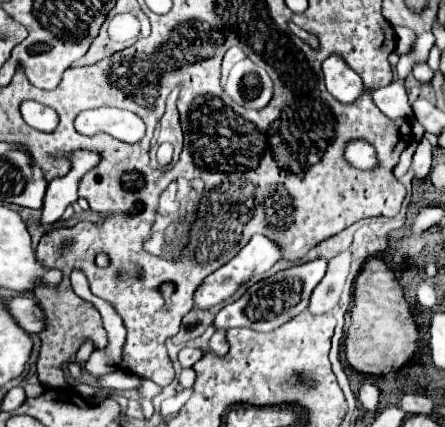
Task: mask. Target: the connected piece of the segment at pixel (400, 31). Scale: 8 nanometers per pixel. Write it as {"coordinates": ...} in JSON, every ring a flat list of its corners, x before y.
{"coordinates":[[397,27,397,53,399,53,399,55,409,53,411,47,413,47,413,39,415,39,415,35,413,35,411,29,407,29,407,27]]}

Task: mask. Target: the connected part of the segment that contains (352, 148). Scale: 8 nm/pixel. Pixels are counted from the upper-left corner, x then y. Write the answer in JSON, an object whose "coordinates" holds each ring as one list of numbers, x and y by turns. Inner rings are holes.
{"coordinates":[[351,141,345,149,345,157,359,169,367,169,367,167,375,167,377,165,377,157,375,157,375,149,365,143,365,141]]}

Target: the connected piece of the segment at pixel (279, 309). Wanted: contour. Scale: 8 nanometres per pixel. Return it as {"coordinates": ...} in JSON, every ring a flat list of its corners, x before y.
{"coordinates":[[319,257,319,259,307,261,303,265,295,265,295,267,277,271,269,279,263,279,263,281,251,285,237,301,227,303,217,313,217,317,215,317,215,335,211,337,213,353,217,353,217,355,227,353,227,339,225,339,227,327,249,327,249,329,255,329,255,331,273,331,273,329,281,327,283,323,291,321,301,311,305,311,307,305,309,305,311,291,323,279,325,269,327,269,327,259]]}

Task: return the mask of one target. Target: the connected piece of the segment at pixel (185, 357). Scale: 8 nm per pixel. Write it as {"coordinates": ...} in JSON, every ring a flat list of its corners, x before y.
{"coordinates":[[185,347,185,349,181,349,181,353,179,353,179,361,181,361,183,367,191,367,191,365,195,365,197,359,201,359,201,351,199,351,199,349]]}

